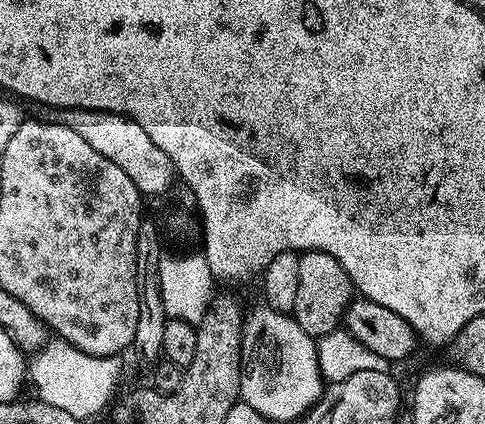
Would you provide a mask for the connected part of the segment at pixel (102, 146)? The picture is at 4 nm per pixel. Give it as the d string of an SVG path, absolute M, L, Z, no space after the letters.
M66 108L59 113L58 120L59 123L70 126L70 130L81 136L93 150L98 150L102 158L110 158L114 166L126 170L126 178L138 186L141 197L160 196L171 186L172 180L177 179L172 160L166 158L158 146L154 146L138 122L128 120L116 112L103 112L97 108Z

